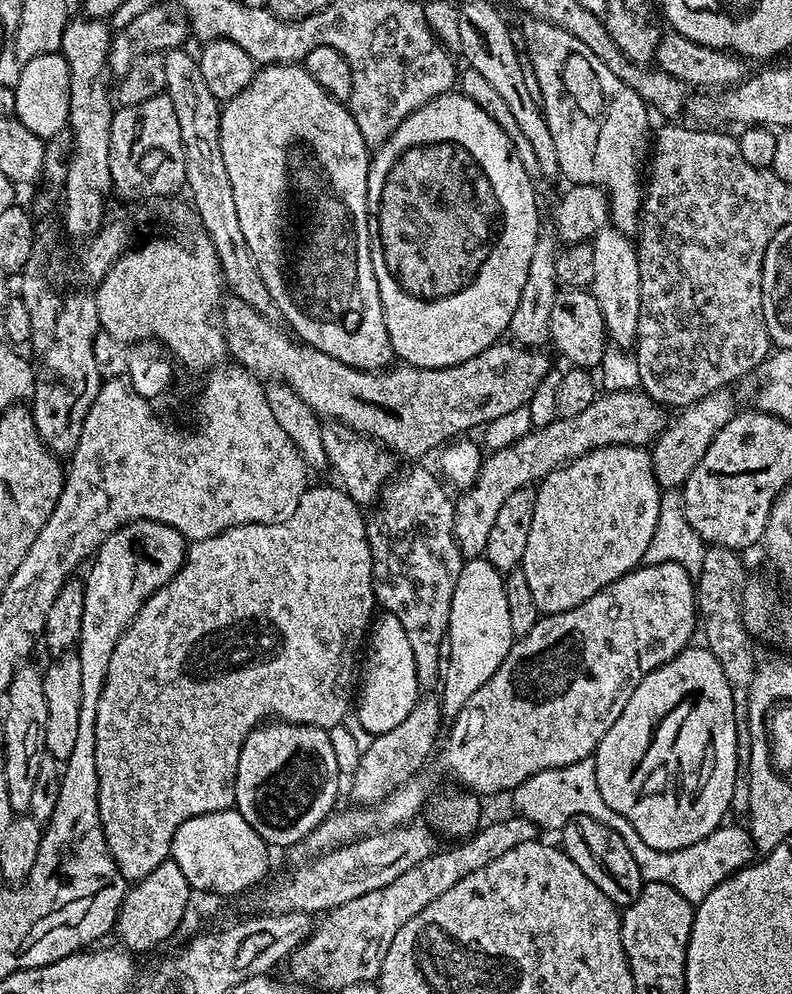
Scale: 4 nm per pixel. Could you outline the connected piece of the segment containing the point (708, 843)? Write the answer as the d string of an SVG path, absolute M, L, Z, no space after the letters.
M592 758L579 760L570 766L542 770L512 789L510 799L516 807L513 809L530 822L534 822L540 830L544 828L562 830L566 822L570 822L570 818L575 816L589 816L594 818L594 822L602 822L602 826L610 826L610 830L614 830L614 834L618 834L618 838L626 842L630 854L634 854L634 862L638 862L638 870L644 881L649 884L665 884L678 890L678 894L682 894L682 898L689 900L693 906L701 904L706 894L710 894L710 890L714 890L714 886L718 886L727 876L748 867L757 855L756 848L752 845L752 835L749 834L747 827L736 822L728 822L714 829L710 834L706 834L706 838L694 842L694 846L669 852L654 850L654 846L646 846L638 830L634 830L634 826L630 826L630 822L622 818L622 814L606 806L606 798L602 798L602 790L598 790L596 761Z

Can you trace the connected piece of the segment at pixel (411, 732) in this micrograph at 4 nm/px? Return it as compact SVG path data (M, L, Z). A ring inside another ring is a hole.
M424 694L416 701L414 710L406 714L406 719L394 726L394 730L386 730L386 734L373 736L370 746L361 752L358 770L350 777L352 796L357 805L373 806L380 804L386 797L398 790L406 781L413 779L416 772L428 760L436 738L441 737L440 724L442 725L442 705L435 695Z

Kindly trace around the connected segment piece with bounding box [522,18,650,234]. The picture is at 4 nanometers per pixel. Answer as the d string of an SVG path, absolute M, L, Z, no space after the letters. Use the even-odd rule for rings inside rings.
M535 18L525 19L524 24L524 44L522 40L522 48L526 55L530 58L530 62L534 66L534 78L538 82L538 97L540 106L544 110L544 117L550 126L550 135L554 138L554 146L558 150L558 166L560 167L559 175L568 179L569 185L574 184L592 184L595 188L602 188L608 193L608 211L610 213L611 227L617 228L618 231L625 234L632 234L640 227L640 206L642 203L642 176L640 180L640 167L645 167L646 157L650 152L650 132L648 136L648 115L650 109L644 103L643 98L634 90L630 90L630 86L626 86L626 82L622 82L622 78L618 78L618 74L612 73L602 62L602 58L598 58L598 54L594 54L594 50L590 50L590 46L586 46L586 42L578 42L578 38L574 38L574 34L566 34L566 30L562 30L558 26L554 26L545 20Z

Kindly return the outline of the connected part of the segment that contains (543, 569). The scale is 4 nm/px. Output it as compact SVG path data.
M615 444L595 448L564 464L539 481L534 498L534 518L526 538L523 569L534 606L541 614L565 612L598 594L610 582L633 571L643 561L646 546L654 538L662 489L654 478L652 453L639 444Z

